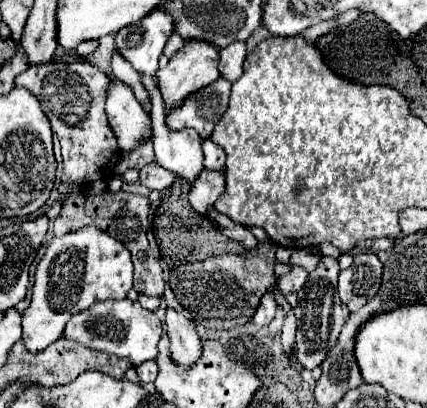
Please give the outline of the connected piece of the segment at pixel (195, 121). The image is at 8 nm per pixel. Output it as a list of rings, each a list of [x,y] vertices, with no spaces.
[[[225,78],[215,80],[211,86],[199,90],[199,94],[187,98],[179,110],[173,110],[167,116],[167,126],[171,130],[195,128],[203,140],[209,138],[215,124],[227,110],[229,92],[231,84]]]

